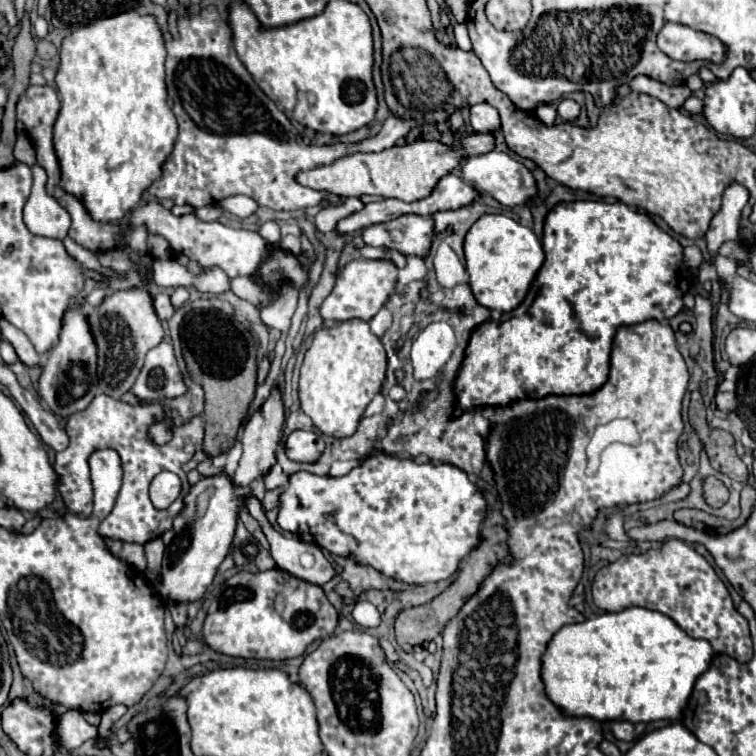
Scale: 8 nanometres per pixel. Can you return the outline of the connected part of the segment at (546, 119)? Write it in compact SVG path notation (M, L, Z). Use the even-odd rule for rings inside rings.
M540 105L538 109L536 109L536 117L544 123L544 125L554 125L554 119L556 119L556 109L554 107L550 107L550 105Z

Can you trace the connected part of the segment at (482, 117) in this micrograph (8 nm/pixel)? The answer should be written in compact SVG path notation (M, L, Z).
M478 103L470 107L470 125L476 131L494 131L500 127L500 117L494 107L488 103Z

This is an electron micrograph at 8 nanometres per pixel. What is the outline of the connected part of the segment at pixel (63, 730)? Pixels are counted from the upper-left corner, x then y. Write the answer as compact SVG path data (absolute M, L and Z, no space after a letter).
M66 711L56 721L56 741L64 749L76 749L80 743L98 735L98 727L88 725L78 711Z

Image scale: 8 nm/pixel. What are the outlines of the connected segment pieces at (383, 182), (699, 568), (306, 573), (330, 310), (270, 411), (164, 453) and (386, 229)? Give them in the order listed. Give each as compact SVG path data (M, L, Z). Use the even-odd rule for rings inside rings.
M470 133L462 135L456 145L444 145L434 139L418 139L414 143L394 145L380 153L352 153L346 157L336 159L330 165L320 165L308 171L300 171L296 181L304 187L316 191L328 191L338 197L362 197L362 195L382 195L382 197L396 197L402 201L418 201L432 193L436 183L456 169L464 157L480 155L494 151L496 139L494 133Z
M666 539L660 549L650 549L640 555L624 555L618 561L608 563L594 577L592 597L596 607L600 607L602 611L624 611L626 607L634 607L634 605L660 611L672 617L688 635L698 639L708 639L714 653L730 655L740 663L746 663L752 657L752 639L750 639L748 621L736 611L724 581L716 575L714 567L696 549L688 547L680 539Z
M246 497L246 507L250 515L260 523L260 527L266 531L266 539L270 543L270 553L276 565L290 575L304 579L314 585L324 585L332 577L336 577L336 569L328 563L328 559L322 555L320 547L314 543L306 543L294 537L284 537L278 533L270 521L266 519L262 505L256 497Z
M390 259L350 261L336 275L336 285L320 307L322 317L332 319L332 321L348 321L348 319L370 321L392 295L394 285L396 285L396 275L398 275L398 267Z
M272 391L268 401L262 405L260 411L256 411L250 421L244 427L244 437L242 437L242 457L238 463L238 469L232 477L232 483L236 487L248 487L252 481L264 477L276 463L276 449L278 449L278 441L280 441L280 433L282 433L282 425L284 425L284 405L282 405L282 397L278 391Z
M96 395L94 401L76 415L68 417L66 421L66 433L70 437L70 445L56 453L54 469L60 475L60 495L70 511L74 511L78 517L86 519L92 513L92 481L90 481L90 469L88 469L88 457L98 449L114 449L120 455L122 461L122 487L114 505L114 511L100 523L98 533L102 537L120 539L126 543L138 543L144 545L156 537L160 537L164 531L172 529L172 519L176 513L184 509L184 497L188 495L188 479L182 471L182 465L188 463L196 449L202 445L204 439L204 419L202 415L196 415L180 425L170 421L170 433L172 439L164 445L156 445L148 437L148 429L168 417L164 405L160 403L124 403L120 399L114 399L110 395ZM160 471L172 471L182 479L182 493L178 497L178 509L172 511L154 511L154 505L148 497L150 481Z
M402 215L386 223L370 225L362 231L364 243L372 247L396 249L402 255L426 257L432 243L432 217Z

